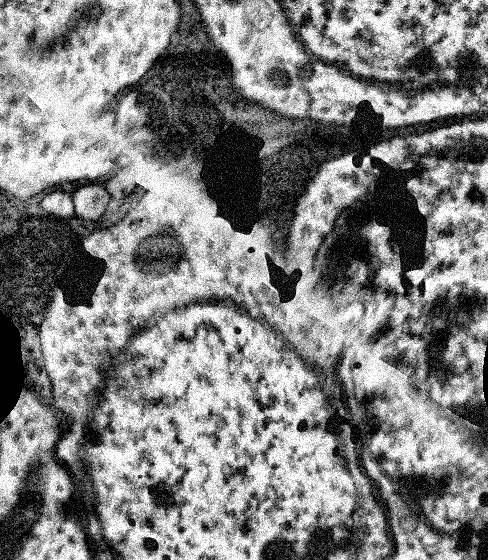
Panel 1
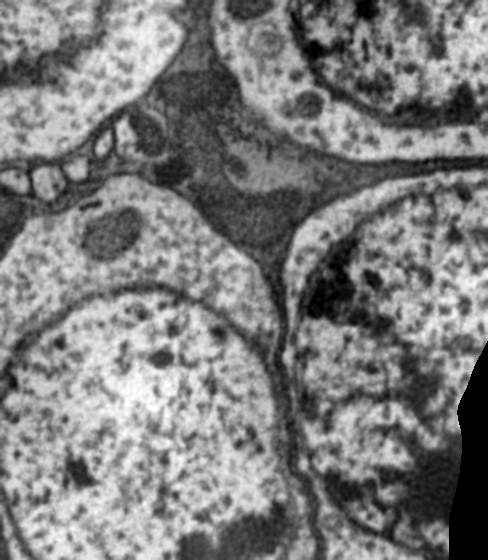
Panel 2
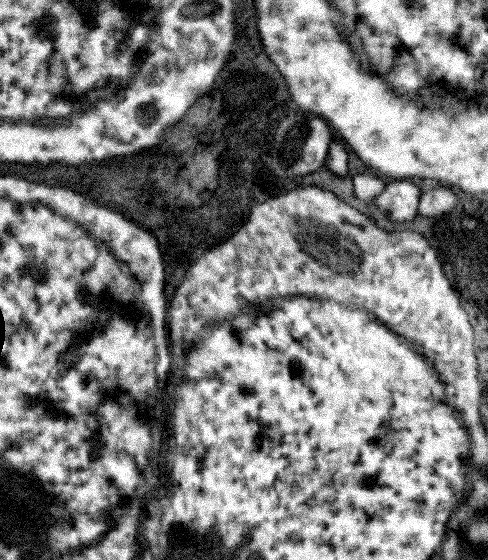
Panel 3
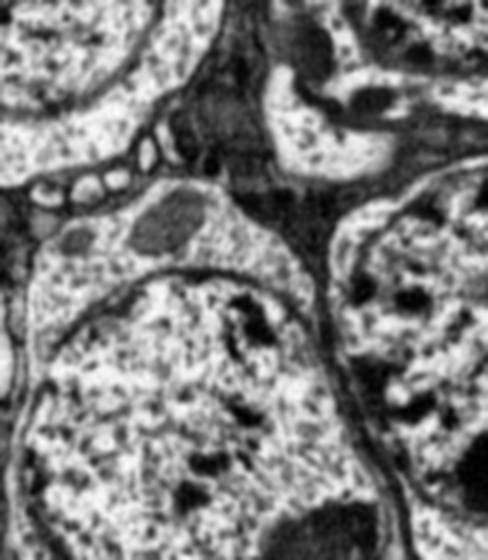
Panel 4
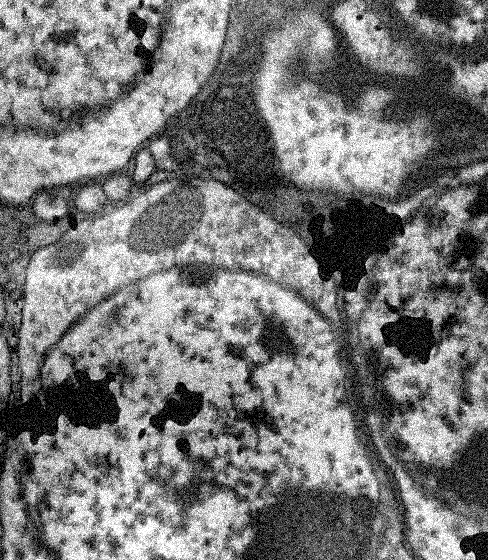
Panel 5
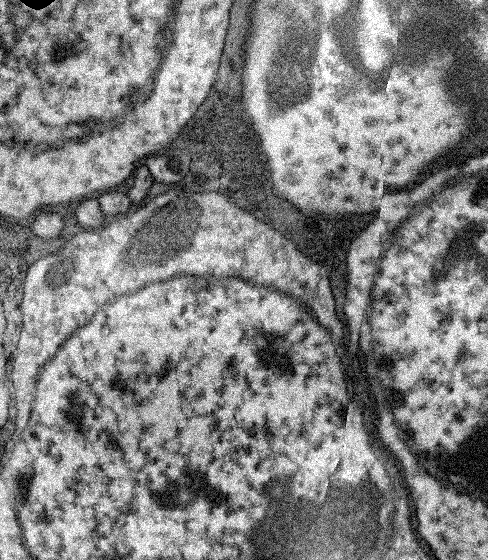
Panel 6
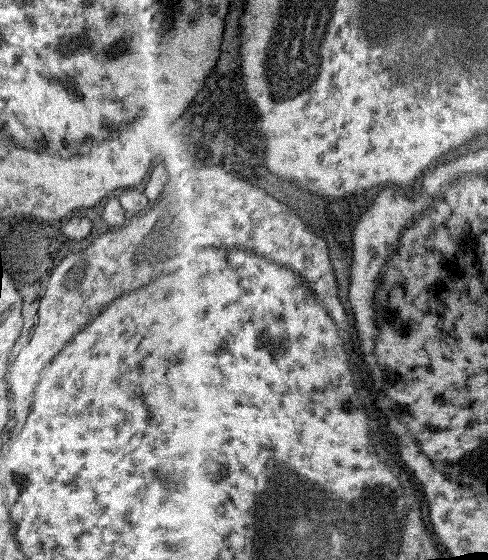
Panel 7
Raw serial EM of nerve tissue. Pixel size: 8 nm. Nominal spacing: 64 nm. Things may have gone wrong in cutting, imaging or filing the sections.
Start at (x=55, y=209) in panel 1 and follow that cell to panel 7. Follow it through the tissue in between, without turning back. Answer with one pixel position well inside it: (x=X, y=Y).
(x=75, y=228)

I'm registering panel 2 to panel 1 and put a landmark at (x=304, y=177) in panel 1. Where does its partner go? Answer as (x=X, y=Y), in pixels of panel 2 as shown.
(x=292, y=219)

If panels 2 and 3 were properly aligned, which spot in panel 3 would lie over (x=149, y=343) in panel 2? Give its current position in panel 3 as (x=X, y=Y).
(x=313, y=356)

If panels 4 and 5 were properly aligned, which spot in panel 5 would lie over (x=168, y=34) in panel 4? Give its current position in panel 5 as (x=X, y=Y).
(x=165, y=59)

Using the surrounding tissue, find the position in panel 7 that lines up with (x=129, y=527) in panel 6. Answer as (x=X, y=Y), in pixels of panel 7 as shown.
(x=134, y=516)

